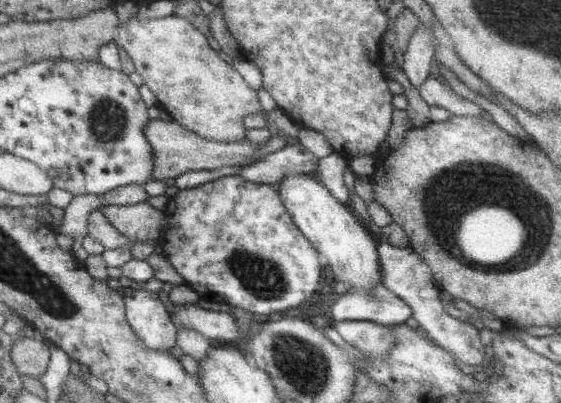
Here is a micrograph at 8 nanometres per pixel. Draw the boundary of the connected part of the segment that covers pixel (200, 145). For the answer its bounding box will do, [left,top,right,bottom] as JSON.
[143,119,259,180]

